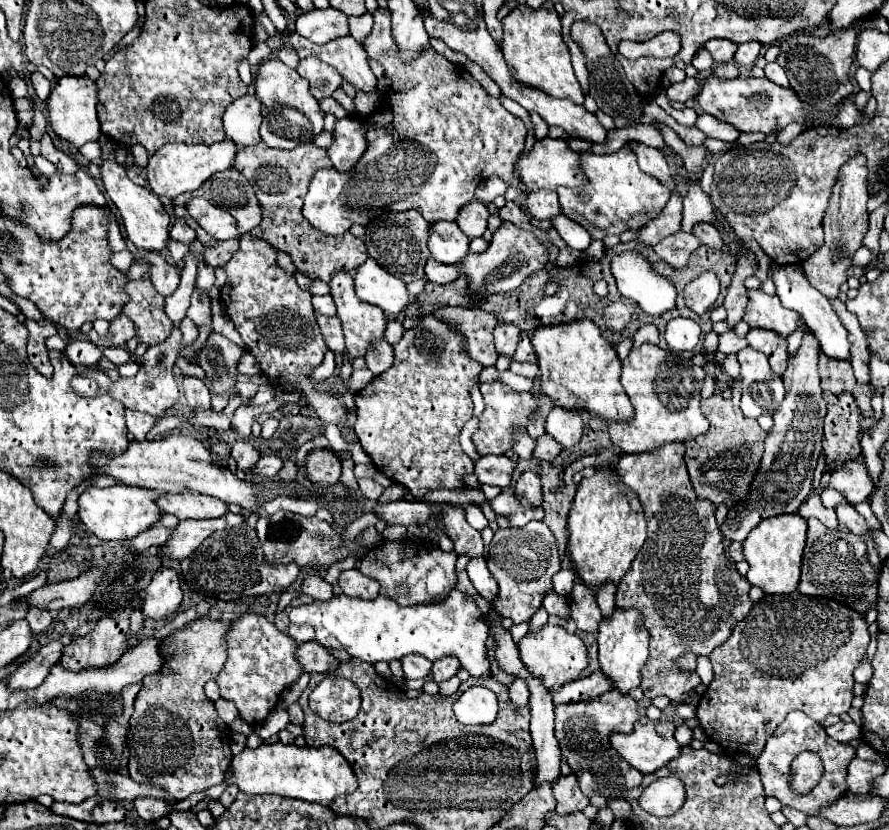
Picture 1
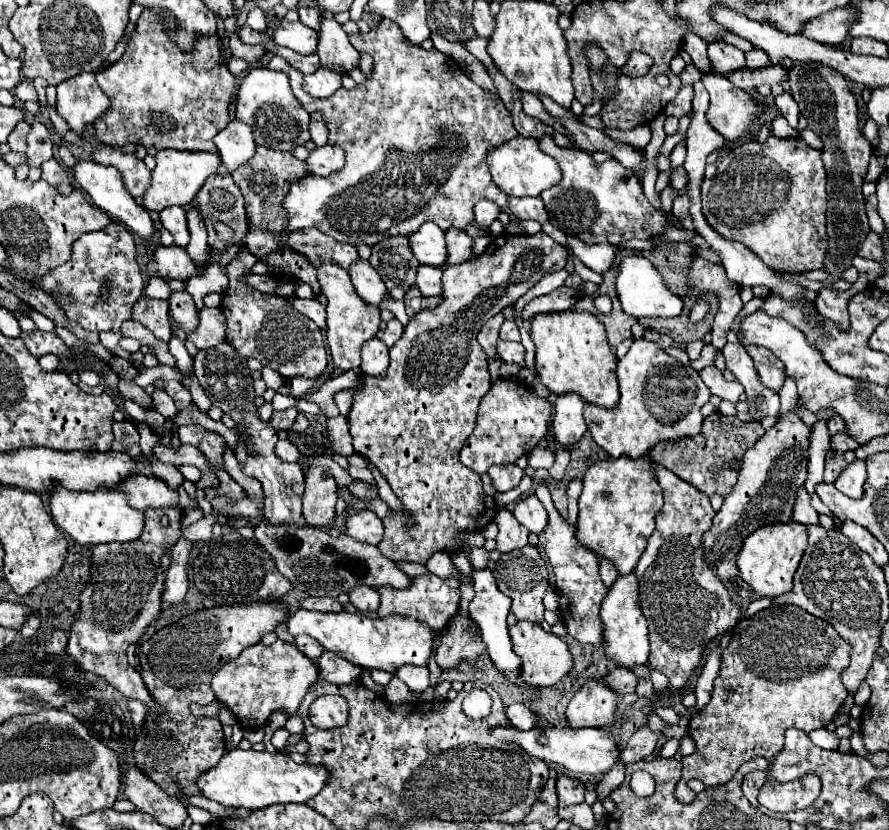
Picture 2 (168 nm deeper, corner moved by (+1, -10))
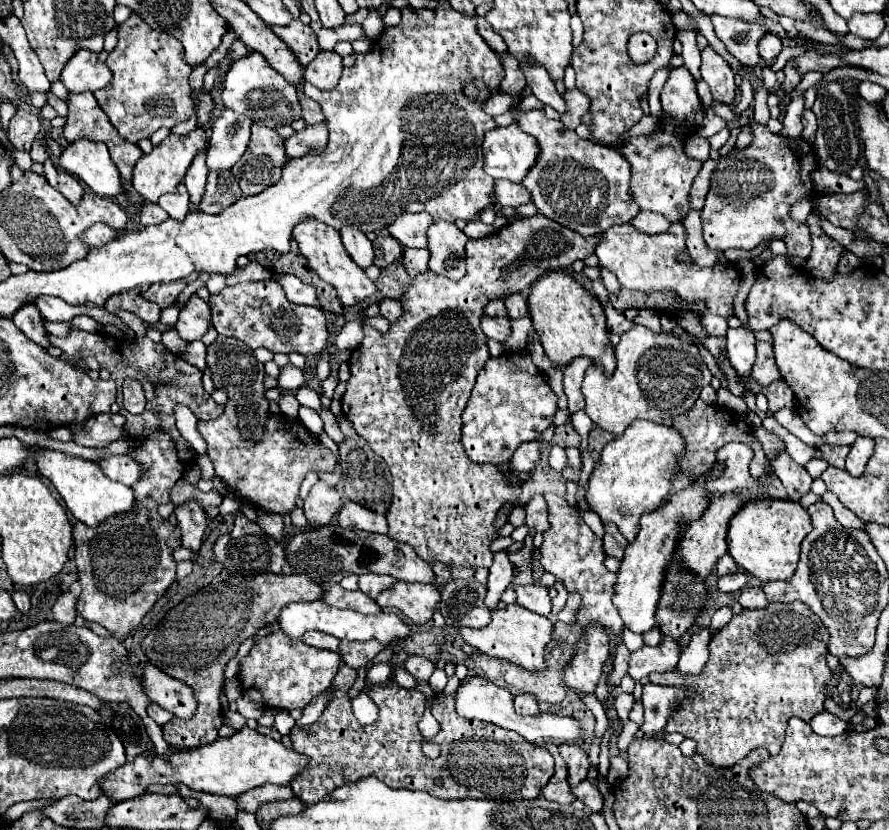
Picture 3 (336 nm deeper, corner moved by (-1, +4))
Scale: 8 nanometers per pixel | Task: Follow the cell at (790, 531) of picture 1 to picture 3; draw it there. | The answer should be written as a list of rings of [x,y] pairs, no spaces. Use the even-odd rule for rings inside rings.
[[[763,499],[757,503],[747,503],[729,523],[729,555],[737,561],[739,567],[763,583],[789,579],[797,569],[801,541],[809,531],[811,519],[799,503],[793,503],[789,499]]]

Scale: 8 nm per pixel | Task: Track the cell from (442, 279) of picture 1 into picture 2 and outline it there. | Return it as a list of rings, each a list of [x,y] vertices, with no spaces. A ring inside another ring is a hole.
[[[419,265],[417,267],[417,281],[415,285],[425,297],[439,295],[441,293],[441,269],[439,267],[429,267],[429,265]]]

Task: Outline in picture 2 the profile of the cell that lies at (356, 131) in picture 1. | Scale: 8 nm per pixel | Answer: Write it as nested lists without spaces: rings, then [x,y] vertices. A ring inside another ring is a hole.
[[[323,145],[323,147],[315,147],[309,157],[307,157],[307,169],[313,175],[331,175],[333,171],[339,171],[345,163],[345,153],[341,151],[341,147],[333,147],[333,145]]]

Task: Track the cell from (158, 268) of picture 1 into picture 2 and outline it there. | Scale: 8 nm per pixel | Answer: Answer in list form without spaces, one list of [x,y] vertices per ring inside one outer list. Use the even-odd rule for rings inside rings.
[[[181,291],[181,293],[173,293],[171,299],[169,299],[169,313],[171,317],[177,321],[177,325],[189,335],[195,331],[195,327],[199,325],[199,313],[195,309],[195,303],[193,303],[193,297],[187,293],[187,291]]]

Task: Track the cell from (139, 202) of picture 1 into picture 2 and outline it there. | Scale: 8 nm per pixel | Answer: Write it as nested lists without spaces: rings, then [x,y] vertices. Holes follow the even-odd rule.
[[[79,161],[79,163],[75,163],[75,167],[71,171],[73,171],[73,179],[75,179],[77,187],[89,195],[91,203],[97,209],[105,211],[115,221],[123,223],[129,231],[133,231],[141,239],[149,239],[155,233],[155,227],[153,227],[149,213],[141,205],[135,203],[135,199],[129,195],[129,191],[125,191],[125,187],[121,187],[121,173],[115,167],[101,165],[101,163],[95,163],[95,161]]]

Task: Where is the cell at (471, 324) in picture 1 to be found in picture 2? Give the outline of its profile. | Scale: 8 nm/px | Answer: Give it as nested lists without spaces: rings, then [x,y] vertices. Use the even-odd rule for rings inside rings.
[[[499,313],[491,321],[487,321],[487,325],[479,331],[479,343],[485,349],[489,359],[497,357],[497,353],[493,351],[493,343],[497,343],[497,339],[499,339],[499,327],[503,321],[505,321],[505,317],[503,317],[503,313]]]

